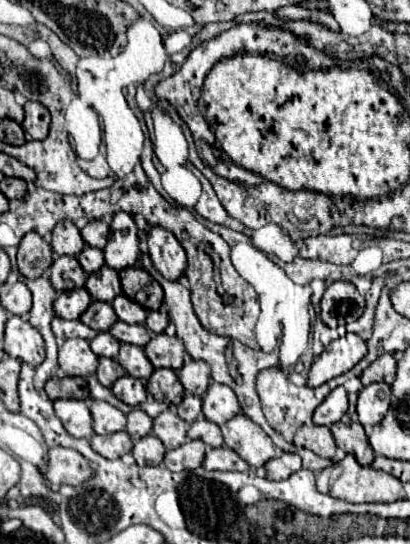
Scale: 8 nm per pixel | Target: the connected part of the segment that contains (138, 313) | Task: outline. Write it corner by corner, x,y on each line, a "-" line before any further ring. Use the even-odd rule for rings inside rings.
119,295
111,305
113,305
113,309
115,309
115,313
121,321
125,321
125,323
145,323
145,317
147,317
145,309
139,303
127,299
125,295

